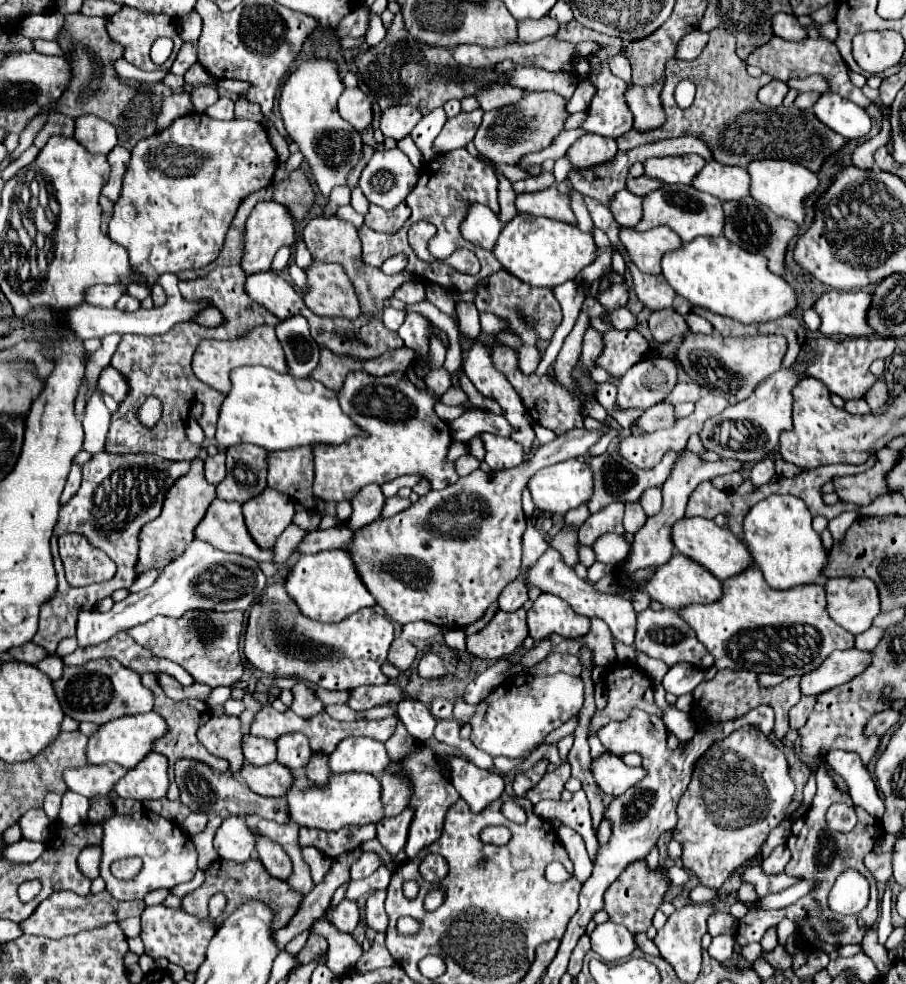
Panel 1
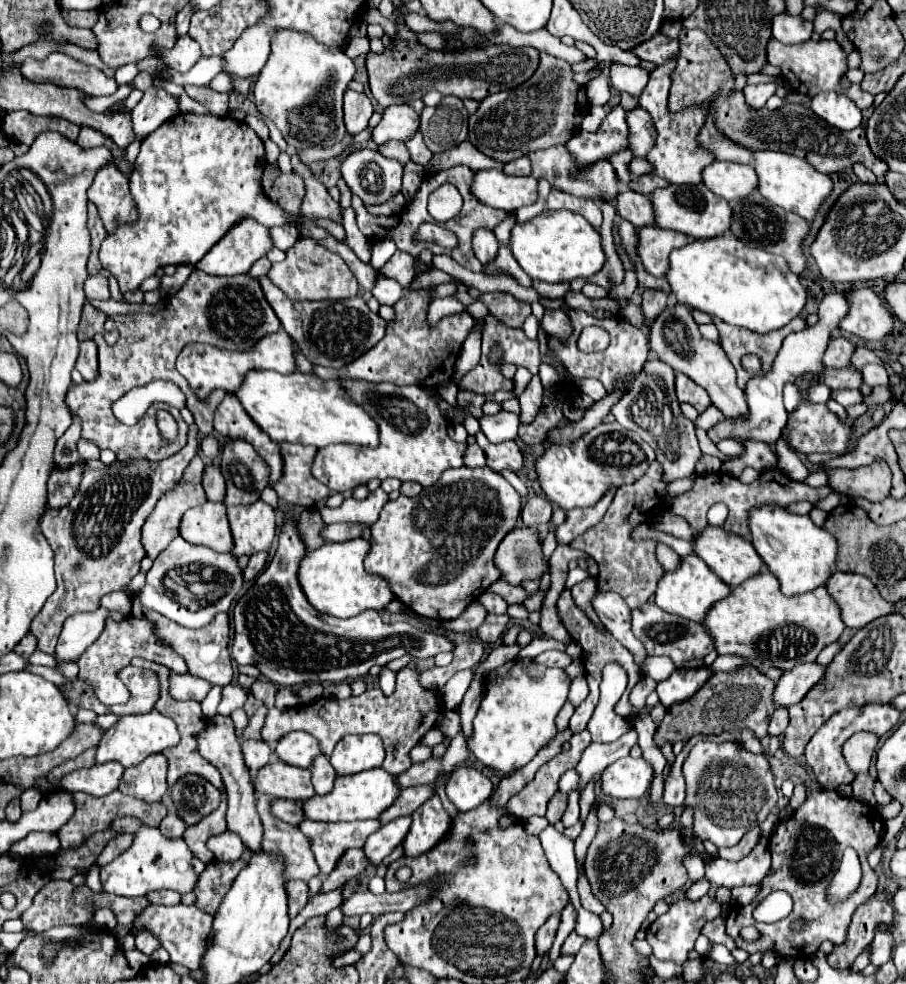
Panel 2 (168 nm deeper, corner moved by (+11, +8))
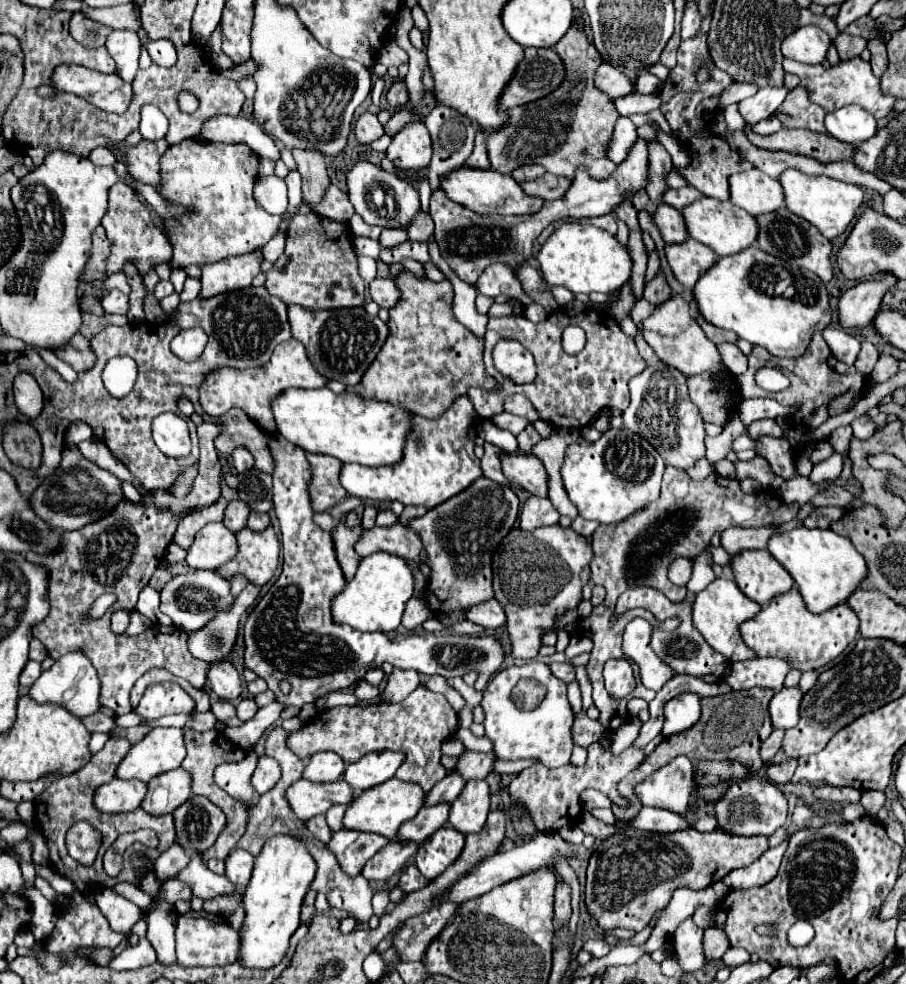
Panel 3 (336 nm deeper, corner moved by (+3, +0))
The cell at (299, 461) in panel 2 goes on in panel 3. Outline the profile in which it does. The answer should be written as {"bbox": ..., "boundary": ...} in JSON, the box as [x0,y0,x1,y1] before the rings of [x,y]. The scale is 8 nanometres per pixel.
{"bbox":[308,453,346,513],"boundary":[[[308,453],[308,461],[312,467],[312,483],[310,483],[310,499],[312,509],[316,513],[332,509],[336,503],[346,499],[346,489],[340,485],[342,461],[330,455],[312,455]]]}

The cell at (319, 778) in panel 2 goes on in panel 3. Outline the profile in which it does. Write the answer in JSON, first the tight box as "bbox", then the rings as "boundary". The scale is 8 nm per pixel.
{"bbox":[326,805,346,831],"boundary":[[[334,805],[334,807],[326,813],[326,821],[328,821],[328,825],[330,825],[330,829],[332,829],[332,831],[344,829],[344,825],[342,825],[344,811],[346,811],[346,805]]]}

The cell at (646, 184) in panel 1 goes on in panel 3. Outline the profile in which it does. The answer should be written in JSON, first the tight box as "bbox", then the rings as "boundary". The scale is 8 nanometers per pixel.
{"bbox":[664,187,704,209],"boundary":[[[682,187],[682,189],[668,189],[664,193],[664,203],[672,205],[674,209],[684,209],[684,205],[690,205],[692,201],[698,201],[698,197],[704,197],[698,189],[694,187]]]}

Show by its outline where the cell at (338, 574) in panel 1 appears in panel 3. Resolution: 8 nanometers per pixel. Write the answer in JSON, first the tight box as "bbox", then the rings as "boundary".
{"bbox":[332,553,414,633],"boundary":[[[372,553],[364,557],[358,565],[356,577],[346,583],[344,591],[332,601],[332,615],[334,621],[350,625],[358,631],[382,631],[390,633],[396,631],[404,607],[414,593],[414,573],[406,559],[390,555],[390,553]]]}

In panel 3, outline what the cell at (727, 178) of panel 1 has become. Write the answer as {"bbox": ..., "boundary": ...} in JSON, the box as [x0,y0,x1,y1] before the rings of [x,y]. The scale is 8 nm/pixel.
{"bbox":[730,169,784,217],"boundary":[[[758,169],[730,177],[730,201],[754,217],[784,209],[782,185]]]}

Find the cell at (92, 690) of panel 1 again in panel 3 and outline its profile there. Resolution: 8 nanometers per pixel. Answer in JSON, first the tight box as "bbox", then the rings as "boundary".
{"bbox":[136,683,194,719],"boundary":[[[156,683],[150,685],[136,709],[146,719],[160,719],[172,713],[190,713],[194,711],[194,701],[190,695],[176,683]]]}

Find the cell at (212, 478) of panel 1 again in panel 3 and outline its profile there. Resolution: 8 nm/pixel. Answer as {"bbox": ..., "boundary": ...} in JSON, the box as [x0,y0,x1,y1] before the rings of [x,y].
{"bbox":[224,501,250,533],"boundary":[[[232,501],[226,509],[226,515],[224,515],[224,525],[226,529],[230,529],[232,533],[238,533],[238,529],[244,529],[246,527],[246,517],[250,515],[250,509],[244,501]]]}

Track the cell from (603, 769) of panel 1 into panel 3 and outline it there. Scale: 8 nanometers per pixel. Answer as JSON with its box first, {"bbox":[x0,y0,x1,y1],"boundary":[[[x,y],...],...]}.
{"bbox":[636,755,698,817],"boundary":[[[682,755],[636,785],[636,793],[644,805],[662,807],[682,817],[690,813],[696,789],[698,783],[694,781],[690,759]]]}

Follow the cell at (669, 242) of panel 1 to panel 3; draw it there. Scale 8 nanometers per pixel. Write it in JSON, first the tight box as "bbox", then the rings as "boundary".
{"bbox":[666,239,718,289],"boundary":[[[686,239],[678,245],[666,245],[666,257],[676,279],[688,289],[692,289],[698,277],[718,261],[718,255],[710,247],[694,239]]]}

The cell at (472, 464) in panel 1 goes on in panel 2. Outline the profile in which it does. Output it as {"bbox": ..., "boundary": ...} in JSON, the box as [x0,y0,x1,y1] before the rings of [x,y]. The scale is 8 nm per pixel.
{"bbox":[464,443,486,467],"boundary":[[[474,443],[466,447],[466,457],[464,457],[464,465],[466,467],[484,467],[486,465],[486,457],[484,451]]]}

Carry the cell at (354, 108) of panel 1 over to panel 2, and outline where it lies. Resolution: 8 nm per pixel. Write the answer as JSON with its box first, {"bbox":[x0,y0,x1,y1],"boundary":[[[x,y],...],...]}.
{"bbox":[344,89,374,135],"boundary":[[[350,89],[344,93],[344,123],[350,135],[364,131],[372,113],[374,109],[366,93],[350,91]]]}

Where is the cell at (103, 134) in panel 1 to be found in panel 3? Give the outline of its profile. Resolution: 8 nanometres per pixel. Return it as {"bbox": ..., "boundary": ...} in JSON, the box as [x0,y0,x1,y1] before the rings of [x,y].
{"bbox":[88,147,116,167],"boundary":[[[98,147],[98,149],[94,149],[92,153],[90,153],[90,157],[88,157],[94,165],[100,165],[100,167],[112,167],[114,163],[116,163],[116,157],[114,157],[114,153],[110,151],[110,149],[104,149],[104,147]]]}

